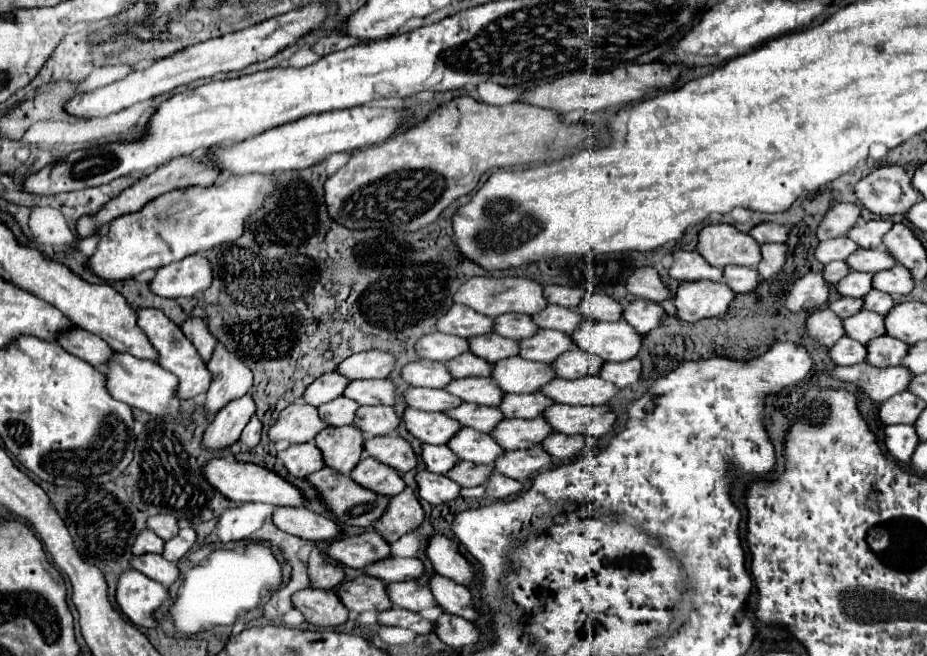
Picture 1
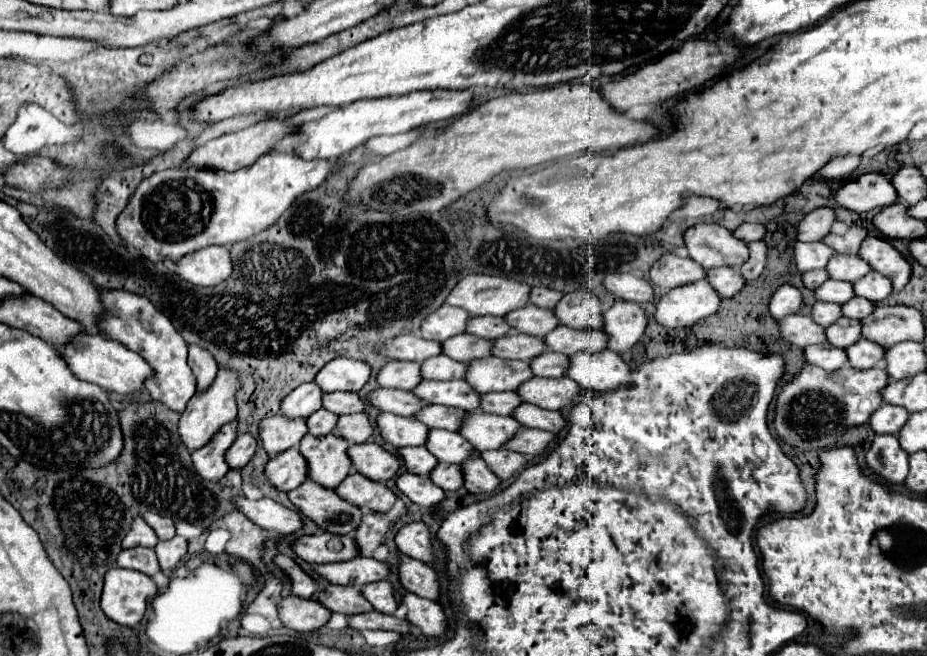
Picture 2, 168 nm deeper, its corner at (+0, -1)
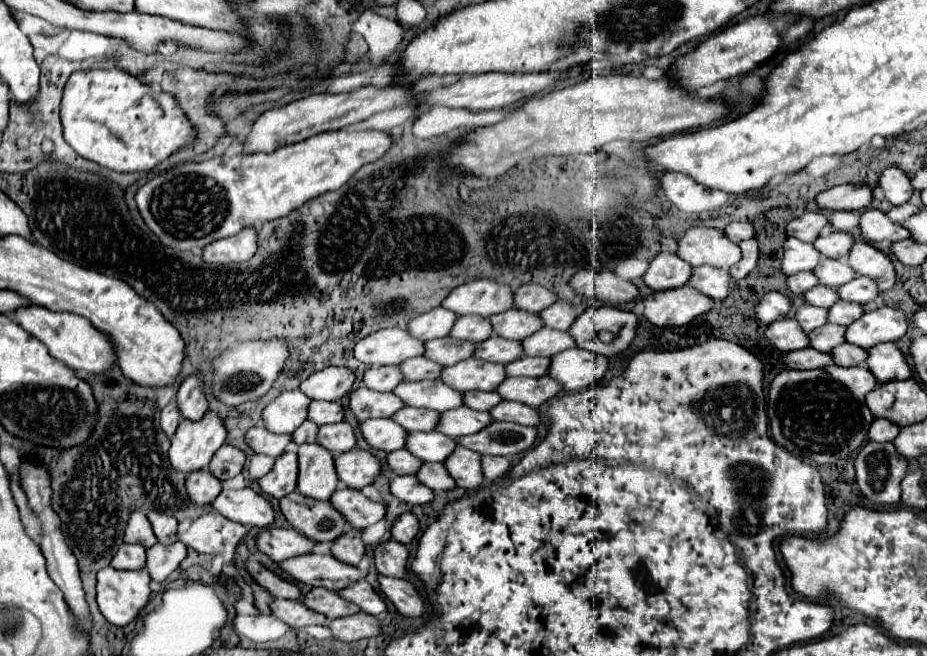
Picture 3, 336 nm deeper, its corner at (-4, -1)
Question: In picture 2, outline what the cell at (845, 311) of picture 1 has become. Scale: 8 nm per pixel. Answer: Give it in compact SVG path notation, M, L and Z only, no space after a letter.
M816 303L812 307L812 321L818 323L820 327L828 327L832 325L836 319L840 319L840 305L836 303Z

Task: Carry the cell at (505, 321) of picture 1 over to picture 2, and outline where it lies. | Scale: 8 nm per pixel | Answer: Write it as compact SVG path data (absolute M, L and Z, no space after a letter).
M472 317L466 323L466 331L492 341L492 339L498 339L500 335L506 335L510 327L508 323L504 323L502 317Z

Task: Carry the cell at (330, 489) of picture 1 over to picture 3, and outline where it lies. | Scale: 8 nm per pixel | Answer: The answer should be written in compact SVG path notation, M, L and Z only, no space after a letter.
M298 491L280 499L286 521L314 541L336 541L346 529L346 519L328 501L308 499Z

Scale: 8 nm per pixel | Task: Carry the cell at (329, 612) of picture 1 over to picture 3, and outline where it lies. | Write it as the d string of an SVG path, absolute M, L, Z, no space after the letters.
M274 599L270 603L272 613L284 621L288 627L298 629L298 627L308 627L308 625L324 625L326 617L316 613L316 611L308 611L308 607L302 605L302 601L290 601L290 599Z

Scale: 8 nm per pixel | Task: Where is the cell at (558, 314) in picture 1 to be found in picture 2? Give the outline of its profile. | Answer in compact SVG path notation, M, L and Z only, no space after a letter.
M532 303L522 309L510 311L508 315L504 315L504 319L514 331L534 337L542 337L548 331L556 329L556 319L552 319L552 311L544 311L542 307L536 307Z

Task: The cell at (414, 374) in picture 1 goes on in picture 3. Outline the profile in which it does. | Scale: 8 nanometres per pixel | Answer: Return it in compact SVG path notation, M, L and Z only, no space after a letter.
M370 367L364 373L364 385L374 391L394 391L400 381L400 367Z

